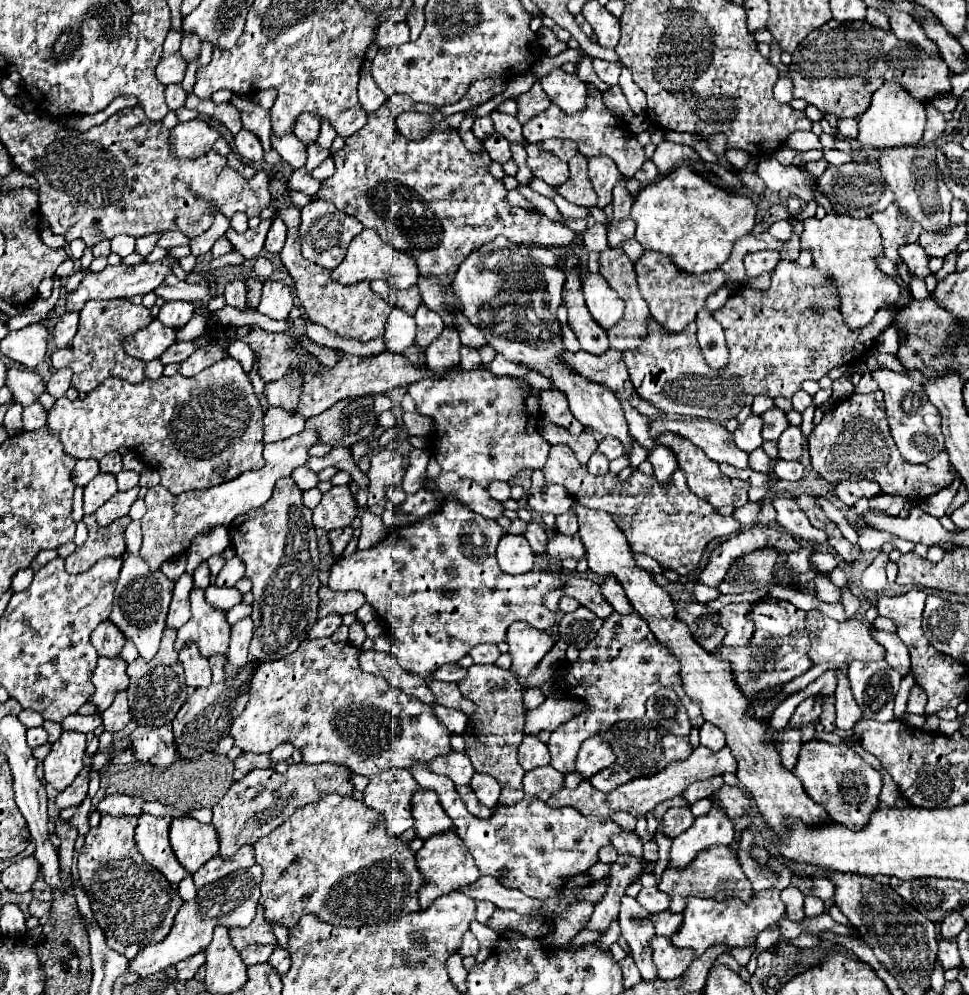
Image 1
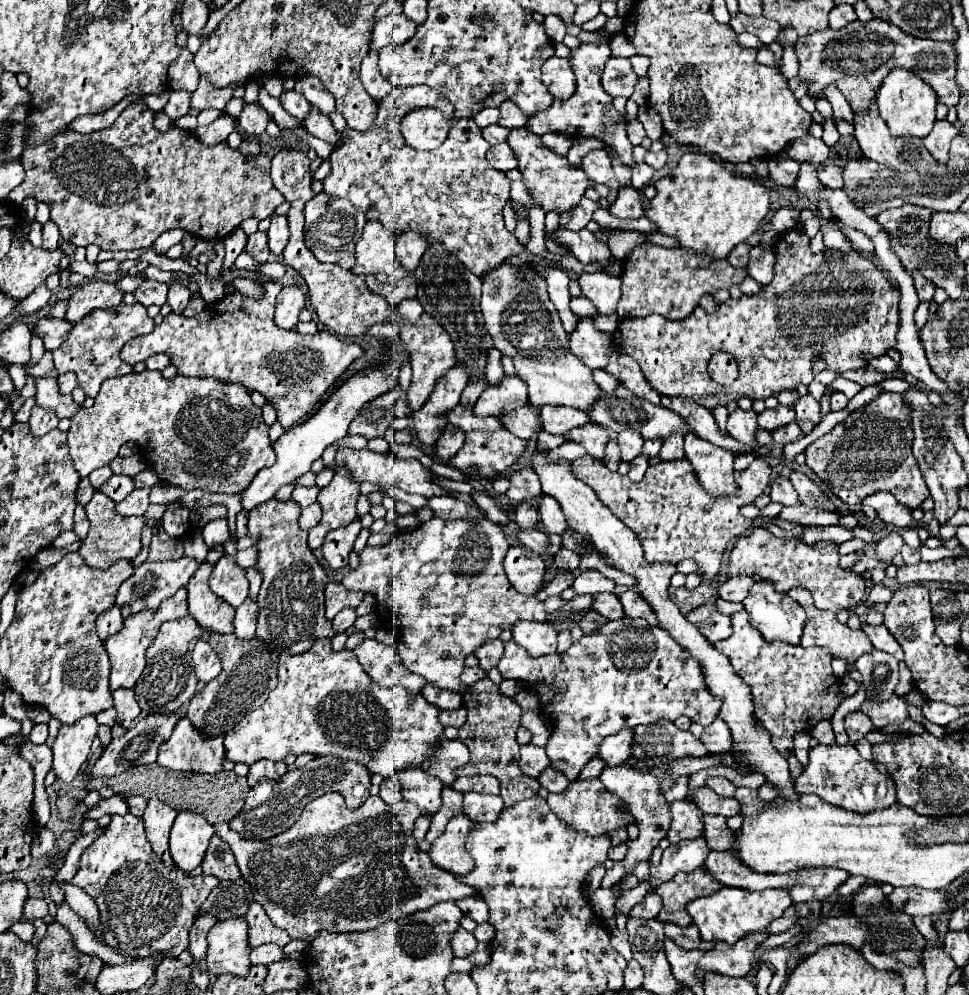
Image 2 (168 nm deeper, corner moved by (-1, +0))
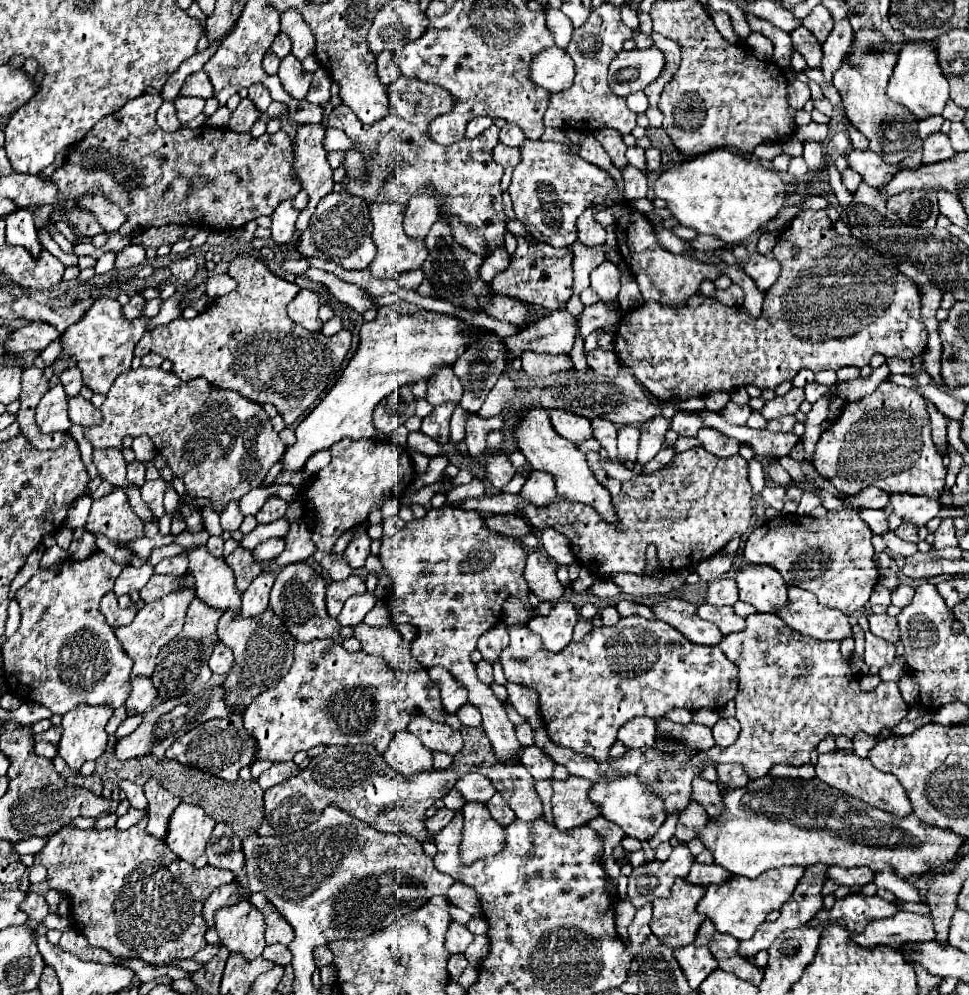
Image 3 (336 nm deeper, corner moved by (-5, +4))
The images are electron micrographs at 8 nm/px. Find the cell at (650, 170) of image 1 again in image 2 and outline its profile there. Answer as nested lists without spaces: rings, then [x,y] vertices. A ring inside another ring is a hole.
[[[636,163],[632,167],[632,187],[634,189],[642,189],[648,181],[650,181],[650,173],[652,169],[646,165],[646,163]]]

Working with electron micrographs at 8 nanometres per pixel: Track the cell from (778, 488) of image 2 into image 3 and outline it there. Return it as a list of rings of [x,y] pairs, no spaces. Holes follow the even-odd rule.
[[[770,459],[768,475],[770,475],[770,479],[772,479],[776,485],[782,485],[782,487],[788,487],[788,485],[792,483],[790,475],[788,475],[780,465],[778,465],[778,461],[776,461],[776,459]]]

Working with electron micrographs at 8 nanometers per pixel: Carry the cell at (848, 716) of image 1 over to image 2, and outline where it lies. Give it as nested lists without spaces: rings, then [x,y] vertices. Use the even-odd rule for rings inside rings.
[[[852,711],[846,715],[844,719],[844,725],[846,725],[846,733],[850,737],[850,743],[856,745],[868,731],[872,731],[872,721],[866,713],[862,711]]]

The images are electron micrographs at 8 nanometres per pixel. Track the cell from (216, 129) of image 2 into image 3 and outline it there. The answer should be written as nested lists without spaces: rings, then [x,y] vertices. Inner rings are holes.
[[[242,99],[236,111],[232,113],[228,127],[232,131],[250,131],[250,127],[260,119],[260,115],[262,113],[254,107],[254,103],[250,103],[250,99]]]

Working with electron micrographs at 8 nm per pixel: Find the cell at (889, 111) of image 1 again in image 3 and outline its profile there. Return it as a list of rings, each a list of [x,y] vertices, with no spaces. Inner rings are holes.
[[[906,41],[904,43],[898,55],[898,63],[888,83],[888,97],[904,105],[918,119],[942,113],[946,101],[950,99],[950,85],[946,77],[942,75],[942,69],[938,67],[938,55],[936,55],[934,41]]]

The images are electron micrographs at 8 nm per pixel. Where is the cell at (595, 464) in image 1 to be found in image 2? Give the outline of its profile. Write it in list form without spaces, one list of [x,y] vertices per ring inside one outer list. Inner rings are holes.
[[[614,433],[610,435],[610,441],[606,445],[606,455],[602,459],[606,463],[606,467],[610,471],[616,471],[618,469],[618,463],[620,463],[620,455],[618,455],[618,445],[616,445],[616,439],[614,439]]]

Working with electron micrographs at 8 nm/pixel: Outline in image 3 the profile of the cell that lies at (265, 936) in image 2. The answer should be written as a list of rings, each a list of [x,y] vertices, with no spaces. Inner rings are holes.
[[[254,893],[250,897],[250,903],[264,913],[266,919],[266,943],[274,945],[274,943],[282,943],[282,945],[290,945],[294,939],[294,931],[292,927],[286,923],[286,919],[282,915],[278,915],[276,907],[262,895],[262,893]]]

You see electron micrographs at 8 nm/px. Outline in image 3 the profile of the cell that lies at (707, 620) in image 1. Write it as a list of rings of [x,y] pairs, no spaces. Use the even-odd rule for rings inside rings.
[[[704,603],[698,607],[698,615],[702,619],[714,623],[724,635],[734,633],[734,631],[742,631],[742,627],[746,627],[746,621],[742,617],[738,617],[732,607],[714,607],[714,605]]]

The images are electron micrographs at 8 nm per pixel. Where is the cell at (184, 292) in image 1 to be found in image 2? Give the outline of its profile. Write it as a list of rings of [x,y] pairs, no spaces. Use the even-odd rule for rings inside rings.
[[[144,281],[136,291],[134,291],[138,303],[142,303],[144,307],[148,305],[158,305],[162,307],[166,303],[166,295],[168,295],[168,285],[166,283],[158,283],[158,281]]]

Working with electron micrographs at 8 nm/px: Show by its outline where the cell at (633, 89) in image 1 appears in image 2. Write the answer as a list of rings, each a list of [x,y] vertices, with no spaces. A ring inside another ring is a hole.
[[[635,55],[630,58],[633,71],[639,76],[646,76],[648,67],[650,65],[650,60],[645,56]]]

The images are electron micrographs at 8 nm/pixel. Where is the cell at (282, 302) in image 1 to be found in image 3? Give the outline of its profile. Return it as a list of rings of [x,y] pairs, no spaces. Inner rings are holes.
[[[302,289],[294,301],[288,305],[288,317],[302,325],[304,329],[310,329],[318,333],[322,329],[322,319],[318,317],[318,307],[320,307],[320,297],[312,291]]]

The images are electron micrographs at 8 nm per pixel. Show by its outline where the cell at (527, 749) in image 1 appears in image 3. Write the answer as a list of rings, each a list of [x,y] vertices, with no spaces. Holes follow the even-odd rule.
[[[526,747],[524,751],[522,751],[522,765],[530,771],[530,775],[536,779],[536,781],[540,781],[540,779],[552,779],[552,773],[554,773],[554,761],[548,757],[548,755],[544,755],[542,751],[538,751],[538,747]]]

